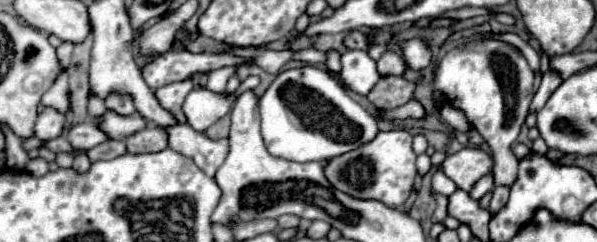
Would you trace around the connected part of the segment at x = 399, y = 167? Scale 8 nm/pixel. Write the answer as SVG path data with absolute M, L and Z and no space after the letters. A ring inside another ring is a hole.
M380 131L374 141L360 149L334 157L326 163L324 171L328 181L358 199L376 199L388 207L402 207L414 187L416 177L416 153L412 151L412 135L408 131Z

